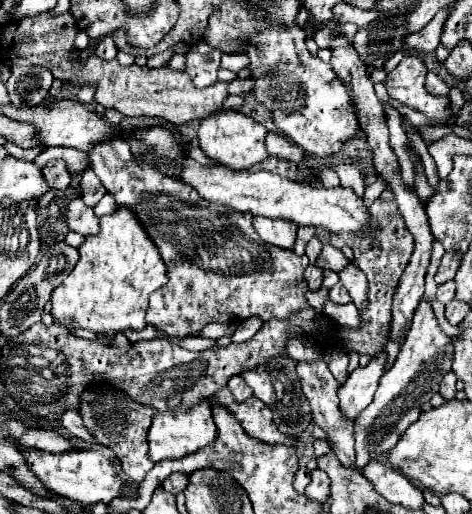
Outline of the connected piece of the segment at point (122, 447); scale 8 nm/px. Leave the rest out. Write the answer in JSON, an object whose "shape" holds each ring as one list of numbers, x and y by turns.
{"shape":[[91,388,91,392,83,392,83,408,79,414,83,424,95,434,97,442,115,452,125,476,131,482,141,484,145,474,155,466,147,456,147,432,155,412,143,404,127,400,121,392,111,392,111,388]]}

